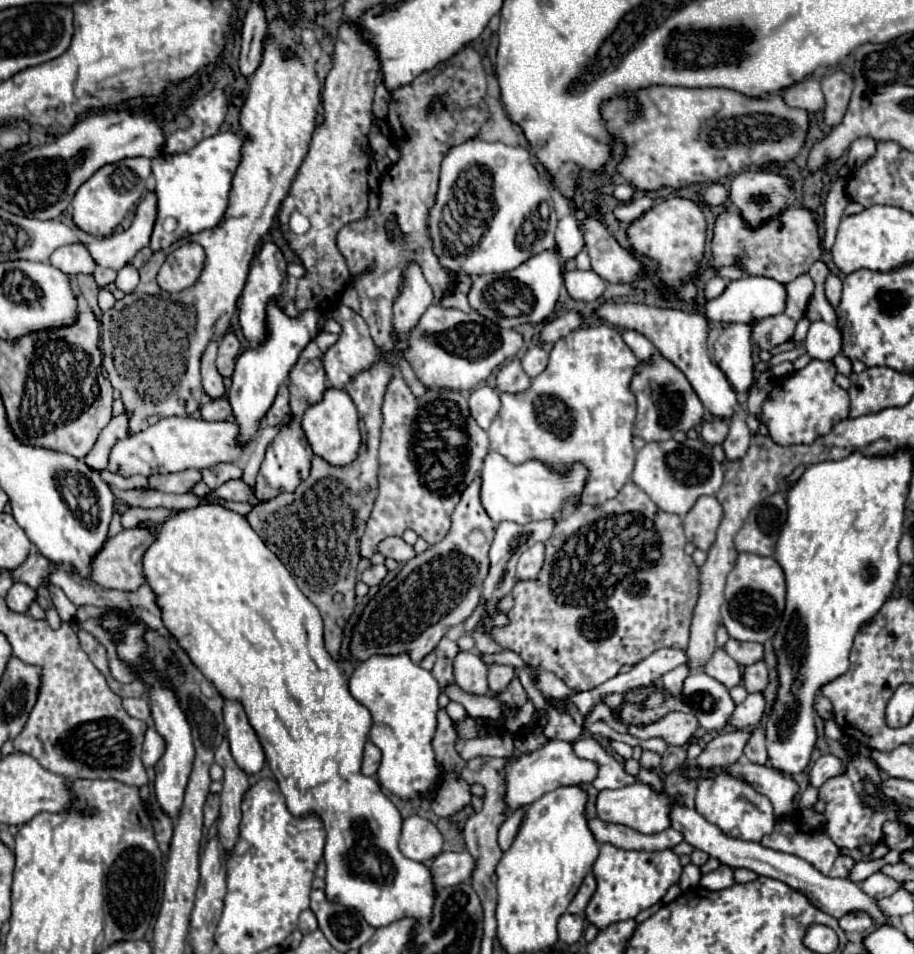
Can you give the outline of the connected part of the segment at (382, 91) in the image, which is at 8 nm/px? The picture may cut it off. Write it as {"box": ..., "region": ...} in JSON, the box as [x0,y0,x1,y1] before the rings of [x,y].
{"box":[372,82,391,119],"region":[[[380,82],[378,84],[378,87],[376,88],[374,103],[372,106],[374,118],[376,119],[386,118],[385,110],[388,110],[388,104],[390,99],[391,99],[390,94],[386,90],[384,83]]]}

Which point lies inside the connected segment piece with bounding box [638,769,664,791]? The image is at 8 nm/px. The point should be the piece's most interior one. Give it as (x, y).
(645, 776)

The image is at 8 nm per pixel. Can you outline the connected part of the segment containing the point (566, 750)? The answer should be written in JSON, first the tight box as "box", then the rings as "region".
{"box":[504,739,598,815],"region":[[[548,739],[540,749],[532,751],[532,753],[520,753],[520,755],[508,757],[504,771],[506,771],[506,795],[504,795],[506,815],[512,815],[520,807],[530,805],[532,801],[540,799],[544,793],[548,793],[556,787],[592,783],[598,773],[598,767],[592,761],[578,759],[568,741]]]}

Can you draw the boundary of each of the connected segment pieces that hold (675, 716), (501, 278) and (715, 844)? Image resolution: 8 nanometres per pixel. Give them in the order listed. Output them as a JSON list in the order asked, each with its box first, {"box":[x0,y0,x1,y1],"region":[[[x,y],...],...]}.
[{"box":[628,711,698,745],"region":[[[670,711],[664,715],[664,719],[658,719],[656,723],[648,725],[630,725],[628,733],[640,739],[652,739],[660,737],[666,741],[666,745],[684,745],[688,739],[698,731],[698,721],[692,715]]]},{"box":[468,215,584,329],"region":[[[566,215],[558,221],[556,227],[556,249],[542,251],[540,255],[534,255],[532,259],[524,261],[520,267],[508,271],[508,273],[492,273],[492,275],[480,275],[474,279],[474,285],[468,293],[470,305],[490,321],[498,323],[500,327],[512,329],[522,323],[538,325],[544,319],[550,317],[550,313],[556,307],[560,289],[564,287],[562,271],[570,259],[574,259],[584,249],[584,233],[580,231],[580,223],[574,215]]]},{"box":[672,805,890,923],"region":[[[674,805],[672,807],[672,827],[676,831],[680,831],[684,835],[684,841],[690,843],[694,849],[700,849],[704,853],[708,853],[710,857],[716,857],[720,863],[730,865],[730,867],[744,867],[750,869],[758,875],[764,877],[772,877],[778,879],[782,883],[786,883],[788,887],[800,891],[802,895],[806,895],[810,899],[810,903],[818,909],[822,909],[824,913],[840,919],[852,911],[868,911],[868,915],[872,915],[874,923],[890,923],[890,917],[884,915],[884,911],[880,911],[880,905],[874,897],[866,895],[860,885],[852,883],[850,879],[832,879],[828,875],[822,875],[820,871],[816,871],[810,863],[806,863],[800,857],[788,855],[788,853],[780,853],[780,851],[772,851],[762,847],[760,843],[754,841],[742,841],[742,839],[732,839],[726,837],[722,831],[718,831],[716,825],[708,823],[702,815],[698,815],[694,809],[688,809],[686,805]]]}]

